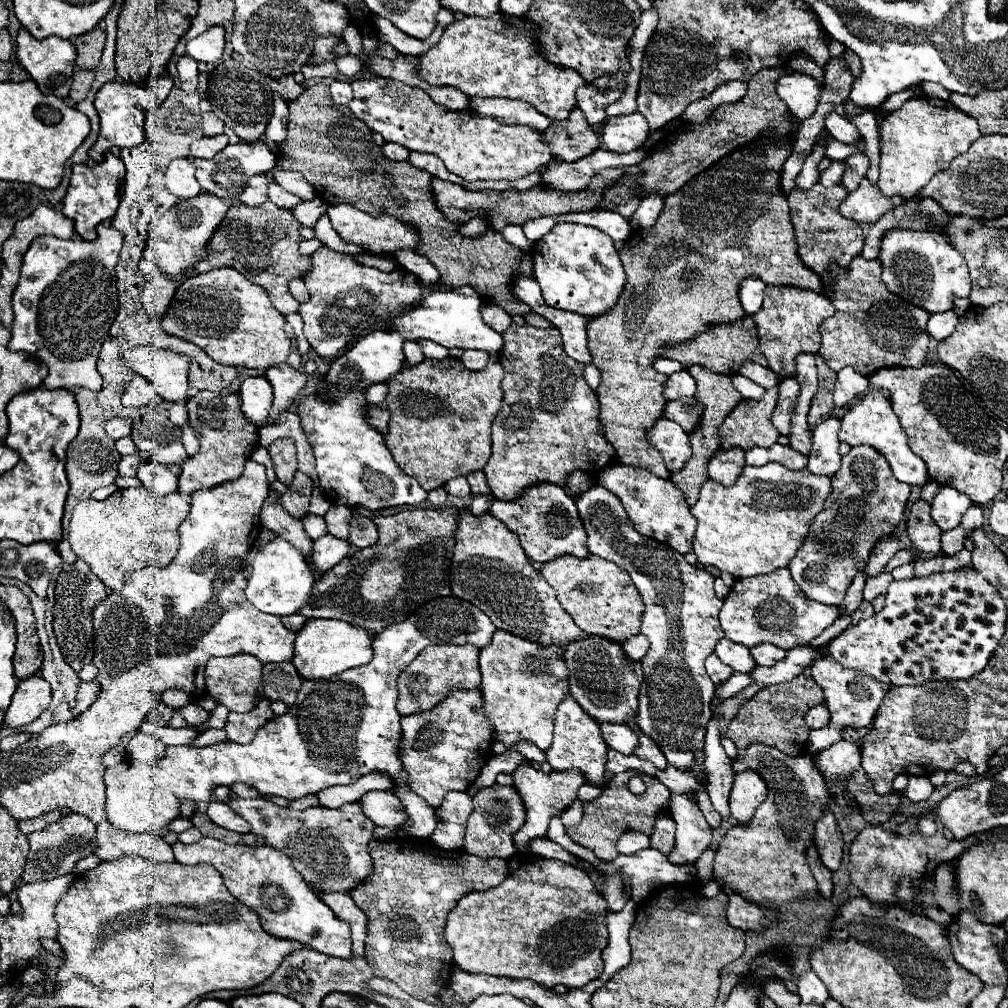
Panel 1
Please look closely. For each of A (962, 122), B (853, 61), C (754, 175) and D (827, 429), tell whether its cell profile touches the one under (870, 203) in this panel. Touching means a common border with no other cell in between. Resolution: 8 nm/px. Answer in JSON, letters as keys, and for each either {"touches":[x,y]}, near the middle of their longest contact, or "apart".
{"A":{"touches":[888,195]},"B":"apart","C":"apart","D":"apart"}

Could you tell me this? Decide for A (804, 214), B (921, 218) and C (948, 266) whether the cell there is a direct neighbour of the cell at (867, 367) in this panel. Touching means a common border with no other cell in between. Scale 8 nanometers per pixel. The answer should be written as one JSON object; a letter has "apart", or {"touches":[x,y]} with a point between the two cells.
{"A":{"touches":[839,264]},"B":{"touches":[867,258]},"C":{"touches":[896,293]}}

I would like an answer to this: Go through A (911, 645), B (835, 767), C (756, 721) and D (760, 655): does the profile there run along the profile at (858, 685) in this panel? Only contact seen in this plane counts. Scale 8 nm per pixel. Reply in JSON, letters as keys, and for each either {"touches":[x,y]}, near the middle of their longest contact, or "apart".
{"A":{"touches":[857,670]},"B":{"touches":[827,746]},"C":{"touches":[820,688]},"D":"apart"}

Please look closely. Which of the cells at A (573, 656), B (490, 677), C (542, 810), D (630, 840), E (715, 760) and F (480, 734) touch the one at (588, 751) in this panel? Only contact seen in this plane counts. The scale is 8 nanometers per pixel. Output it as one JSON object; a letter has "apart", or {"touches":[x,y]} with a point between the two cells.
{"A":{"touches":[583,708]},"B":{"touches":[553,722]},"C":{"touches":[572,769]},"D":"apart","E":"apart","F":"apart"}

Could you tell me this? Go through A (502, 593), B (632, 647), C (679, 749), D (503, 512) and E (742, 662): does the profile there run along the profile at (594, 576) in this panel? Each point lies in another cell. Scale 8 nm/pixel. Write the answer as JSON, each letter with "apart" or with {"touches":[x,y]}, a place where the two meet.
{"A":{"touches":[562,606]},"B":{"touches":[629,636]},"C":{"touches":[631,581]},"D":{"touches":[565,554]},"E":"apart"}

